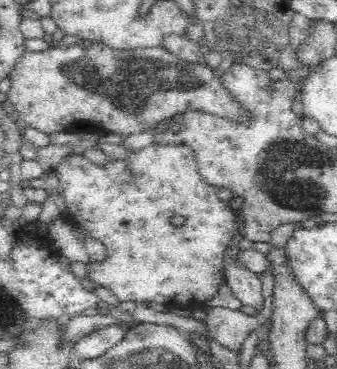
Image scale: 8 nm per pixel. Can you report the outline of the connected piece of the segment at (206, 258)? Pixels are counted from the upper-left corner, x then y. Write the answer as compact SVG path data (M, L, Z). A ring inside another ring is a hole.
M148 145L145 147L140 152L129 154L126 160L113 160L114 162L110 162L103 167L88 161L82 155L64 159L62 163L58 164L55 168L59 176L59 187L57 190L64 197L66 203L66 210L62 218L72 225L74 234L76 234L74 230L86 230L92 238L99 240L106 247L106 258L102 262L90 260L86 264L87 273L96 284L108 288L110 294L118 302L132 300L132 302L141 304L143 301L148 301L158 302L158 304L176 304L176 306L196 308L196 302L204 303L207 300L210 301L216 294L218 286L226 281L225 270L223 269L224 255L226 249L233 243L233 236L236 234L236 229L234 229L235 211L224 200L218 198L217 191L213 185L202 180L202 177L198 174L196 160L190 148L184 145ZM176 214L186 218L182 226L173 226L170 224L170 218L176 216Z

